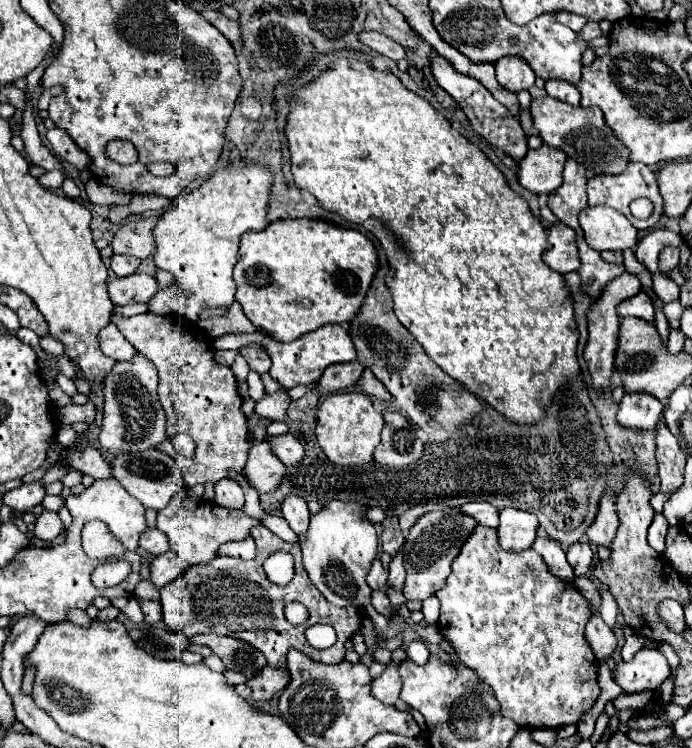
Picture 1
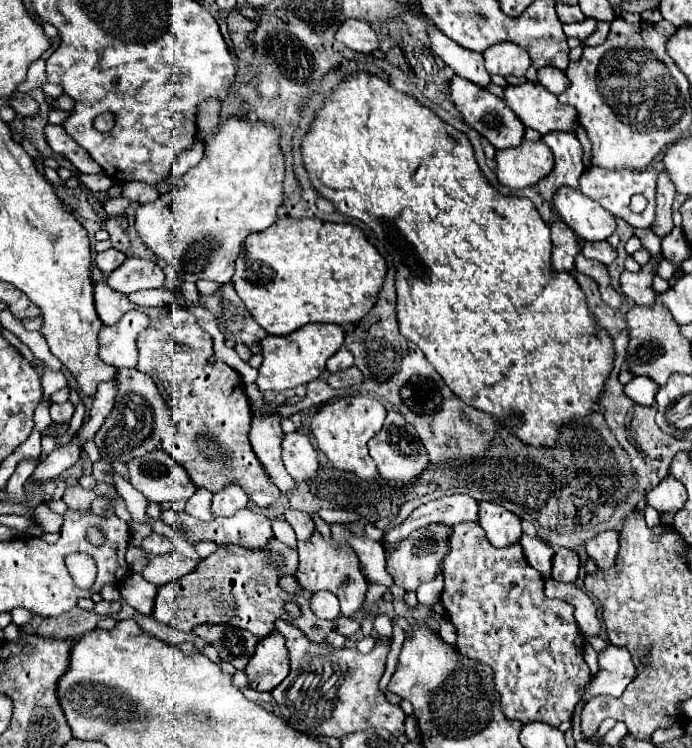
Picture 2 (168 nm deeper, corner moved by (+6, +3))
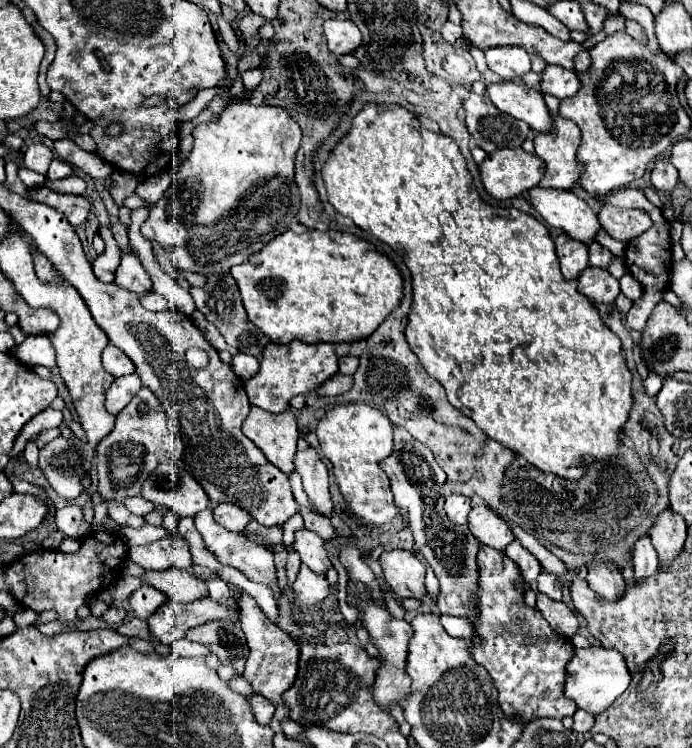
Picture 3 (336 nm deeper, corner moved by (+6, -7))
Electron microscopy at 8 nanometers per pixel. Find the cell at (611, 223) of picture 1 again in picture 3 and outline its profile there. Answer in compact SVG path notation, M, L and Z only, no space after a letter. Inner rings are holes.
M532 187L528 193L530 203L550 227L562 229L584 245L590 245L602 229L592 207L572 191Z

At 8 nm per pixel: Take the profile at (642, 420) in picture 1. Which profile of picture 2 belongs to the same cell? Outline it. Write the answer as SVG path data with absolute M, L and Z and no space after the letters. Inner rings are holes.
M634 377L628 385L626 385L626 395L640 403L640 405L654 405L654 395L656 395L658 385L650 379L650 377Z

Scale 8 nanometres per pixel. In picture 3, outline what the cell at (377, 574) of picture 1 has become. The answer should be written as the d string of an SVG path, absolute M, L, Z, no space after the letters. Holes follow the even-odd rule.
M308 447L304 451L296 451L294 471L302 477L304 491L308 493L316 511L322 517L330 519L332 501L330 501L330 493L328 493L328 469L322 463L320 455L312 447Z

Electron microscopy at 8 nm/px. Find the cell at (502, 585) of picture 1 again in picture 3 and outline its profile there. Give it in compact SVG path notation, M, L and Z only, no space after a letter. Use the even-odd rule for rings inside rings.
M480 545L478 549L478 603L476 615L468 615L468 621L474 625L474 635L480 637L480 643L470 643L470 655L480 663L492 677L498 689L498 701L508 719L516 719L522 725L528 725L540 717L564 719L576 713L576 703L564 695L566 685L566 665L574 657L574 645L564 635L556 633L548 621L540 615L536 607L524 603L524 579L520 567L506 555L492 547Z

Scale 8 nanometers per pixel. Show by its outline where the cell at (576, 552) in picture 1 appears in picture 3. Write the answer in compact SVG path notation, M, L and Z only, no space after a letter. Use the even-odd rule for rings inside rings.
M540 573L538 589L542 589L550 599L562 599L562 577L554 573Z

